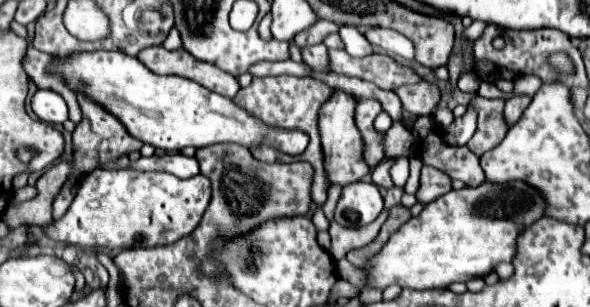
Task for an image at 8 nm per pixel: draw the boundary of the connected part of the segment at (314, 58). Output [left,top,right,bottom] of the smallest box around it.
[302,43,328,71]

